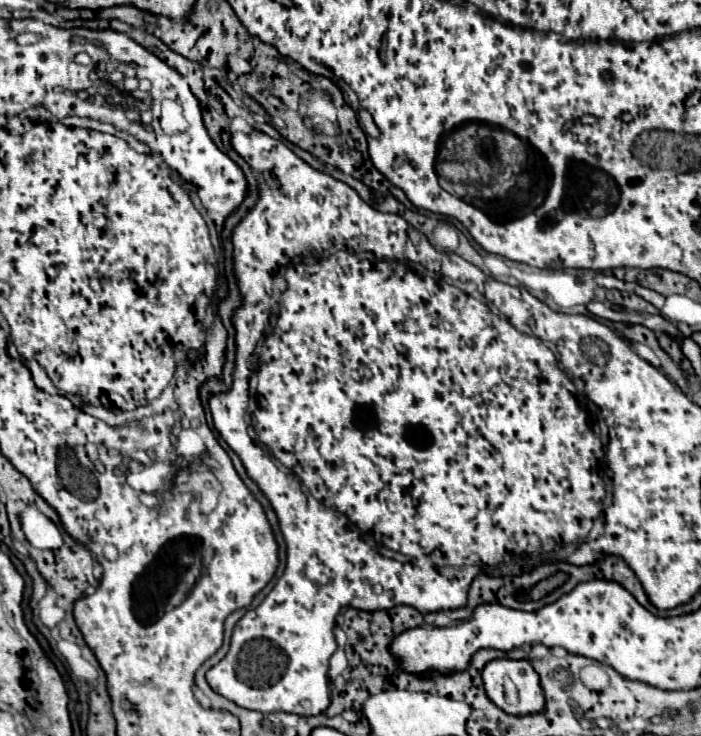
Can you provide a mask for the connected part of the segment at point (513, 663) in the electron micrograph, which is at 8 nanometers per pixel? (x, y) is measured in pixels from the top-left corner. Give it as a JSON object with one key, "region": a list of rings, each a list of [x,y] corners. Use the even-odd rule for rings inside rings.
{"region":[[[492,660],[490,664],[486,664],[482,680],[488,698],[506,714],[528,716],[544,710],[544,692],[540,686],[540,678],[528,660]],[[506,680],[516,686],[520,698],[518,704],[506,702]]]}

